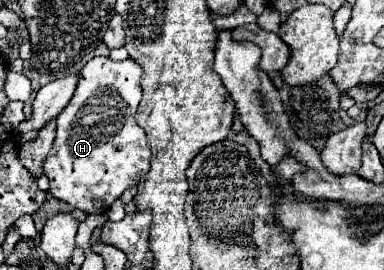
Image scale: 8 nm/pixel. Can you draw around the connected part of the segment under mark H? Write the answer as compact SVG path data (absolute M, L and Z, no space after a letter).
M95 57L81 69L75 95L57 117L57 137L43 165L53 197L85 213L105 213L125 189L137 185L149 171L151 149L147 145L145 131L135 123L135 111L141 101L141 75L143 71L133 59L113 61L109 57Z

